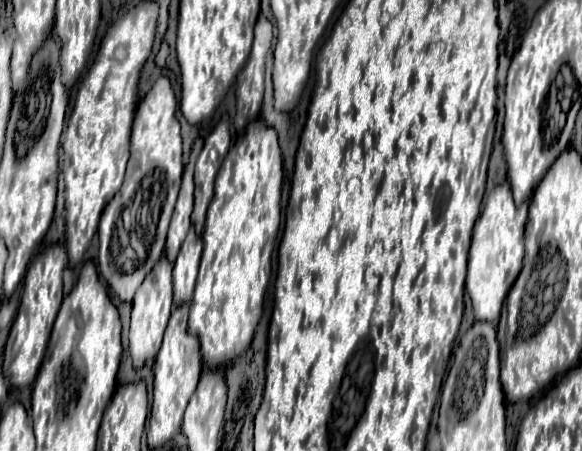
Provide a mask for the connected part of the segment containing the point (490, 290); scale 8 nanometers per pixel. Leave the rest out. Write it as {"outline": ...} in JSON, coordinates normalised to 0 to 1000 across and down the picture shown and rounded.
{"outline":[[[868,401],[854,410],[840,428],[833,459],[816,494],[809,552],[806,552],[799,645],[809,659],[820,712],[840,712],[847,721],[857,712],[864,667],[895,601],[902,499],[905,499],[905,450],[899,450],[895,459],[885,459],[875,406]]]}

